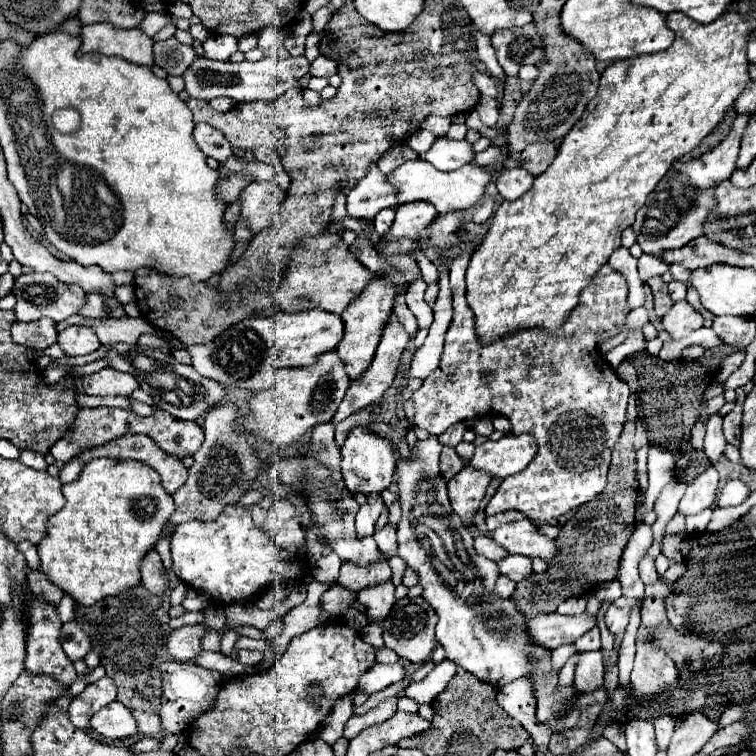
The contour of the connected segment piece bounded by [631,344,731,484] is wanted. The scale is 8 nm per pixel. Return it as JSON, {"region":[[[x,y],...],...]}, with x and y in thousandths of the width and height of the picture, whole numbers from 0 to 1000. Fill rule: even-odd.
{"region":[[[956,455],[948,460],[933,463],[933,468],[917,479],[909,479],[909,476],[880,479],[872,471],[856,468],[853,463],[835,474],[835,481],[845,492],[845,513],[843,513],[845,556],[856,566],[858,585],[893,603],[896,608],[893,630],[898,638],[911,640],[940,616],[938,606],[927,595],[919,595],[914,590],[914,566],[925,556],[925,537],[930,532],[933,511],[948,495],[959,468],[967,468],[967,460]]]}

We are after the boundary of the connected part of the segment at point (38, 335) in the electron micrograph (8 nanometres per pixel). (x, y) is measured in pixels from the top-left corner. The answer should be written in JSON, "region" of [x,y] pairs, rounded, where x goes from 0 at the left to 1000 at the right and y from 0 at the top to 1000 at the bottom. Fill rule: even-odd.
{"region":[[[62,421],[46,426],[17,426],[15,447],[36,460],[62,460],[75,450],[73,426]]]}

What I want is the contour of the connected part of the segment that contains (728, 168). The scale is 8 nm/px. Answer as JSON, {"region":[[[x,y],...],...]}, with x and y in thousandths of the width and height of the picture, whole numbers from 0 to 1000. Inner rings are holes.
{"region":[[[975,151],[970,167],[967,167],[967,175],[964,180],[951,190],[946,193],[940,201],[930,204],[927,209],[919,209],[919,212],[911,212],[911,214],[890,214],[890,220],[885,222],[885,228],[874,235],[874,241],[866,246],[866,251],[856,259],[853,270],[845,275],[843,280],[843,288],[840,288],[840,296],[837,296],[837,304],[843,310],[843,320],[845,325],[851,328],[853,336],[864,336],[864,339],[874,339],[877,331],[885,331],[885,328],[901,328],[906,325],[909,320],[914,320],[917,315],[927,312],[930,304],[933,304],[933,291],[938,286],[940,278],[946,278],[946,249],[956,241],[956,238],[964,238],[970,225],[972,225],[972,212],[975,212],[975,201],[978,201],[978,190],[980,190],[980,180],[991,164],[991,156],[996,151]]]}

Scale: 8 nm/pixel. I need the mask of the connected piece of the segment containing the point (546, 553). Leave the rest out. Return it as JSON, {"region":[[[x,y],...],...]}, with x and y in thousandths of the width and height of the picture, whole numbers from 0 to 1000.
{"region":[[[697,685],[687,690],[663,693],[649,704],[649,714],[665,722],[673,733],[692,733],[700,738],[718,738],[729,743],[737,733],[737,722],[729,712],[721,712],[710,704],[710,696],[702,693]]]}

